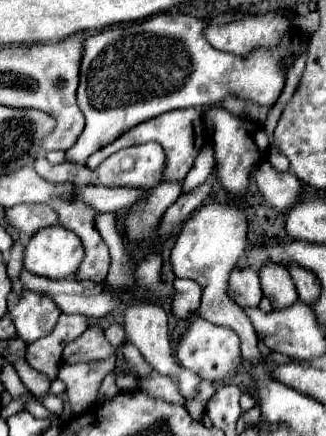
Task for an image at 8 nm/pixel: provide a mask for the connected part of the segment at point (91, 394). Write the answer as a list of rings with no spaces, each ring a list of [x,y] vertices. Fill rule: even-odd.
[[[115,355],[97,363],[61,365],[57,379],[61,379],[67,385],[65,395],[69,397],[75,415],[81,415],[95,405],[99,385],[113,369],[115,369]]]

